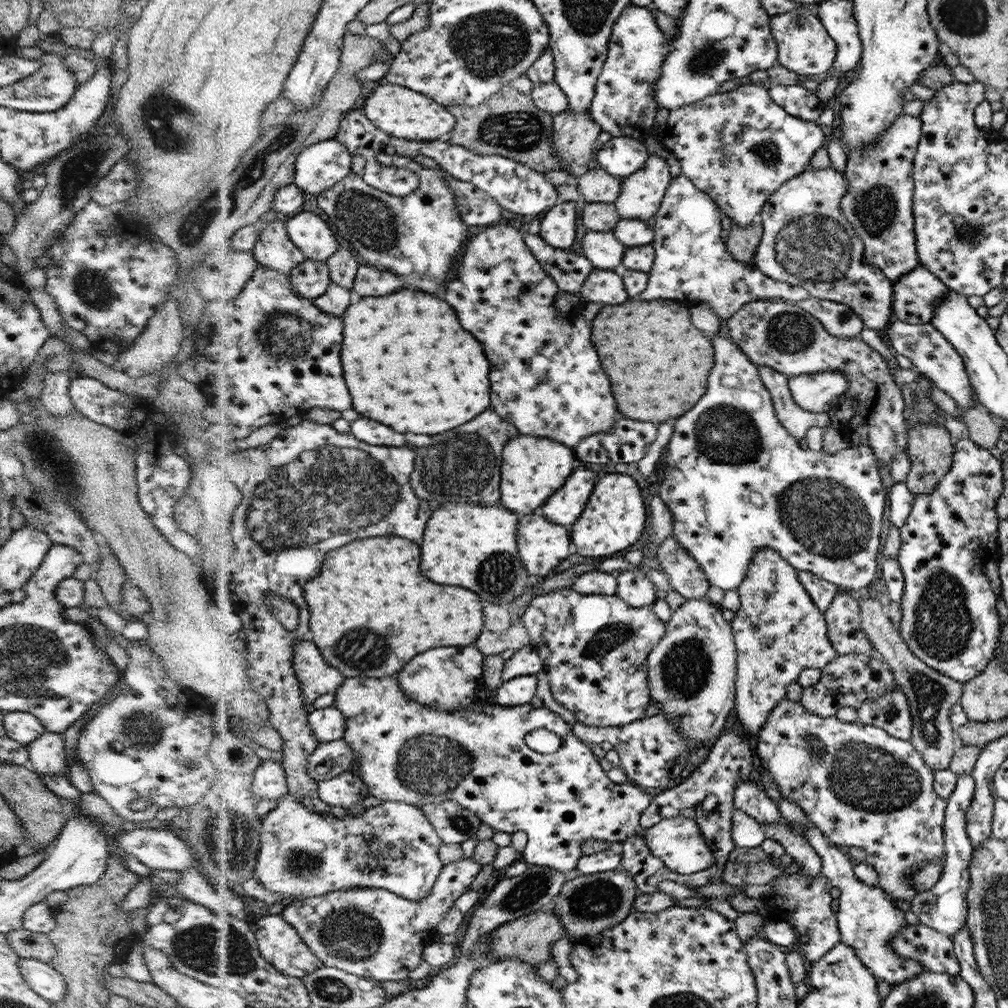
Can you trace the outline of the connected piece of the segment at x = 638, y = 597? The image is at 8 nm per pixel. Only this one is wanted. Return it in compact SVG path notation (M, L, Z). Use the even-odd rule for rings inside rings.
M642 565L642 569L620 571L616 573L616 596L621 597L629 605L634 607L650 607L657 601L657 588L652 584L652 580L647 578L645 569L647 565Z

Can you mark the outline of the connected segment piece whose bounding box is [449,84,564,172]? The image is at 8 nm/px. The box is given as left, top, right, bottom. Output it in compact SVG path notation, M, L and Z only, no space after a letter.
M506 84L491 99L476 107L454 105L449 108L459 117L458 128L449 136L452 144L465 146L482 156L498 155L521 161L538 172L564 168L560 152L553 144L553 115L534 105L529 94Z

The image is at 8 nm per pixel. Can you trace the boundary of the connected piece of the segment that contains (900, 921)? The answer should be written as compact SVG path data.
M781 796L777 808L780 810L784 821L804 826L804 837L808 840L810 846L814 848L818 858L822 860L821 874L828 877L831 884L839 890L838 921L841 926L840 942L854 949L854 952L861 957L861 960L877 980L884 980L891 986L905 983L906 980L920 975L922 971L926 971L920 961L905 958L892 947L893 937L898 936L898 932L905 931L910 925L905 919L905 912L884 896L885 890L880 890L880 887L866 886L858 878L854 878L852 868L855 866L852 866L852 862L850 862L852 858L844 856L834 846L833 842L825 837L822 830L818 829L814 822L810 822L809 816L807 816L805 810L802 810L802 806L798 805L798 802L790 801L790 798Z

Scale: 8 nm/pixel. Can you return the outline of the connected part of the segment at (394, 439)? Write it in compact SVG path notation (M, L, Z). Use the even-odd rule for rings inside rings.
M362 418L362 420L354 422L353 426L352 433L356 434L359 440L365 441L370 445L380 444L380 446L392 447L406 446L408 444L408 440L406 440L404 434L396 432L394 428L390 428L386 424L368 420L368 418Z

